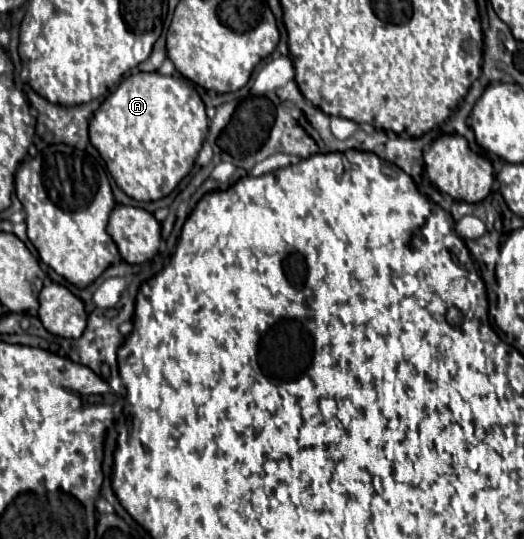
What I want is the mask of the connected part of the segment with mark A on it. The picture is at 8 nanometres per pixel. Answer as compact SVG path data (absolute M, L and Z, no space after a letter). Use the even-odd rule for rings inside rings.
M136 73L100 105L89 123L90 143L106 161L116 185L136 201L170 195L190 173L208 133L204 103L184 79Z

